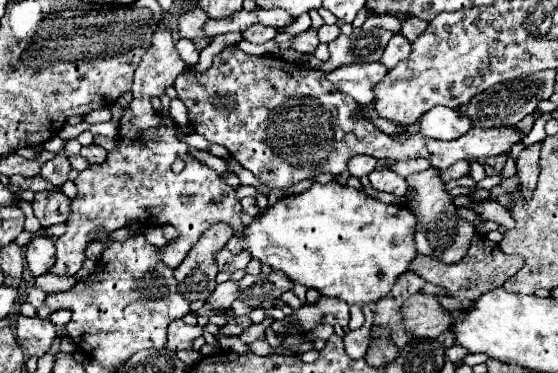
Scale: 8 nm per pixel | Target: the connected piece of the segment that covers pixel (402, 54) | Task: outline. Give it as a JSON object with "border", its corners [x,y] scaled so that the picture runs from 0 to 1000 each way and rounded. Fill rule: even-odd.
{"border":[[[710,91],[710,97],[695,113],[695,123],[692,123],[681,166],[685,166],[692,182],[706,182],[717,161],[731,155],[731,145],[735,145],[735,113],[731,113],[720,91]]]}

